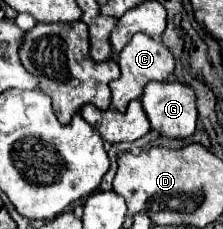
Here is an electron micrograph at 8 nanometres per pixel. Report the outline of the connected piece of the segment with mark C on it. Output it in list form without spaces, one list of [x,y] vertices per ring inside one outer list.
[[[134,34],[132,40],[126,44],[126,48],[120,52],[118,56],[118,66],[120,66],[120,78],[110,82],[110,90],[112,90],[112,106],[120,112],[126,110],[128,102],[134,98],[140,98],[142,88],[150,82],[150,80],[158,80],[164,82],[172,76],[174,72],[174,56],[168,50],[168,46],[158,40],[158,38],[148,38],[146,34]]]

